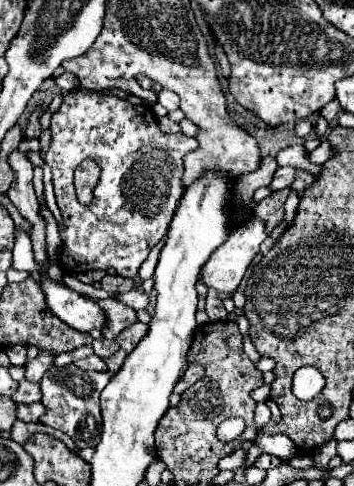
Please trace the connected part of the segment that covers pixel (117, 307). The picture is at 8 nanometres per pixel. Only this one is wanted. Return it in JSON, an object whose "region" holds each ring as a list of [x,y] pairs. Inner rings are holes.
{"region":[[[113,296],[107,300],[99,300],[99,306],[107,314],[107,328],[103,328],[103,336],[109,340],[113,340],[121,330],[137,322],[137,312],[131,306],[115,300]]]}

